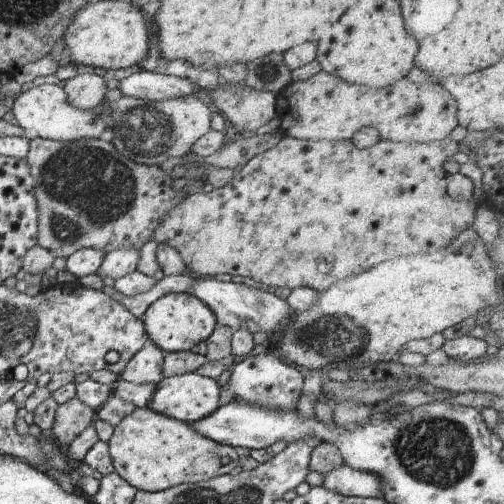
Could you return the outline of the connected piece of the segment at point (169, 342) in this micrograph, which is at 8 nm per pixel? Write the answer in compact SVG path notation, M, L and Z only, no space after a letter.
M190 293L167 294L159 298L144 313L143 323L147 336L164 354L190 351L192 346L206 340L218 325L210 307Z

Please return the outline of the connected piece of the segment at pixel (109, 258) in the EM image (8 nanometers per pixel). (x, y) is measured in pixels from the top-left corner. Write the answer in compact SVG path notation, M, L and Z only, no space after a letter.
M134 246L113 250L112 252L107 252L96 274L107 283L111 283L113 280L124 278L124 276L136 271L138 260L140 260L140 250L136 250Z

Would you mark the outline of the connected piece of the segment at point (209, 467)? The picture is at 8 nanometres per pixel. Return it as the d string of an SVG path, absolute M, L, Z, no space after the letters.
M140 407L113 428L108 446L115 471L137 490L156 492L182 483L196 483L237 471L235 447L218 444L196 432L190 423Z

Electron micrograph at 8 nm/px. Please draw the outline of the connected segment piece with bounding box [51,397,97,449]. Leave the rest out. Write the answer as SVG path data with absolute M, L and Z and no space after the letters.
M78 397L58 407L51 436L61 447L66 447L96 420L96 411L88 408Z

